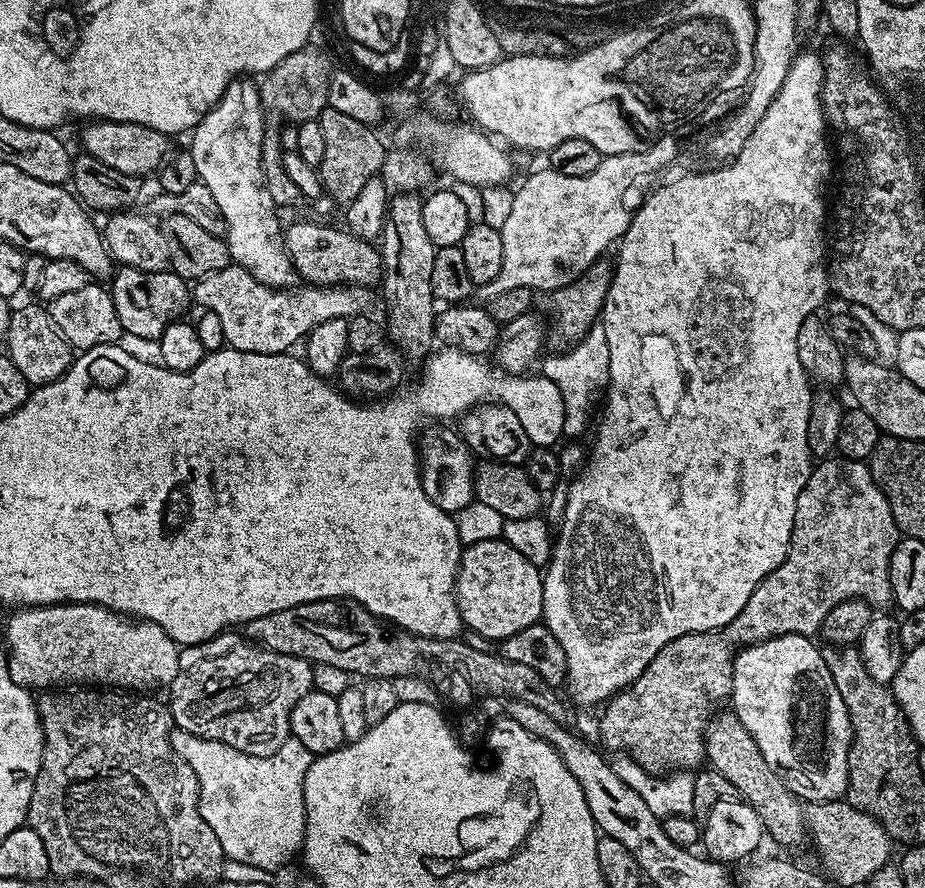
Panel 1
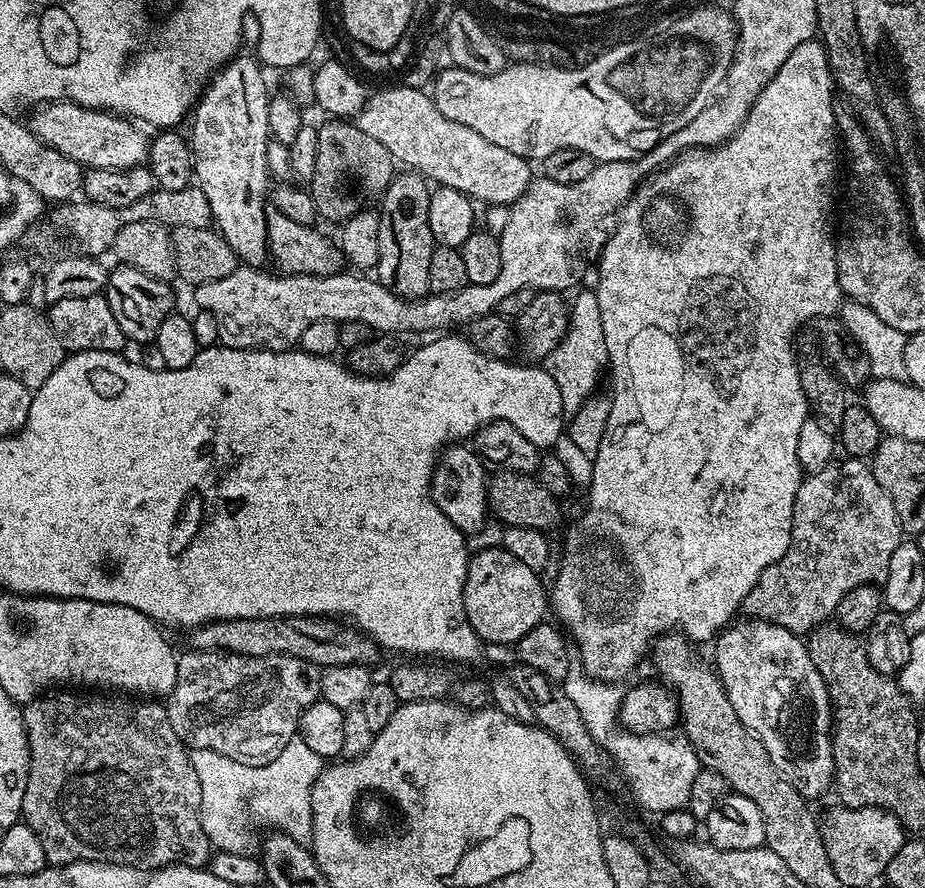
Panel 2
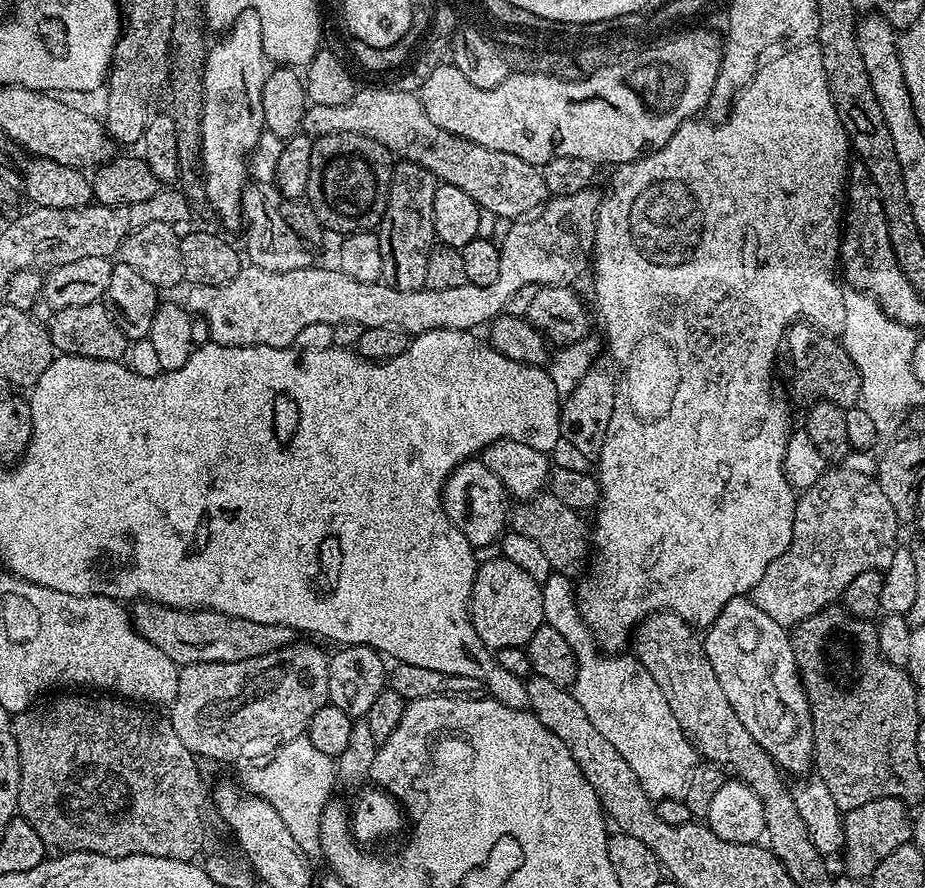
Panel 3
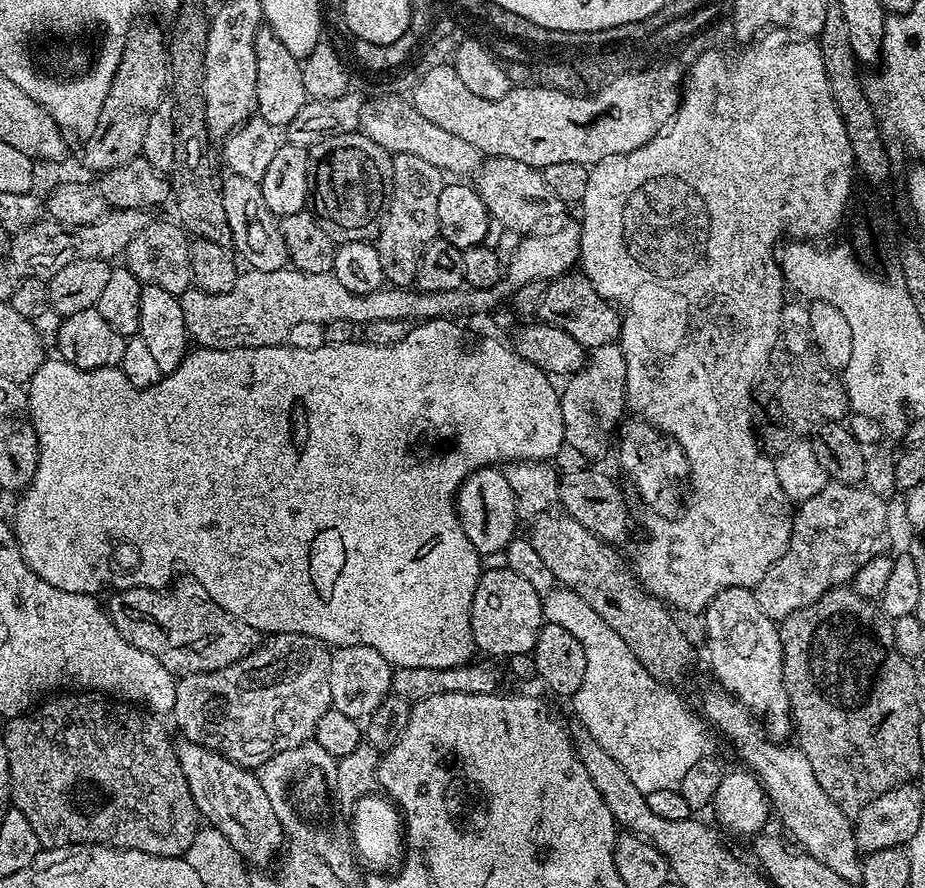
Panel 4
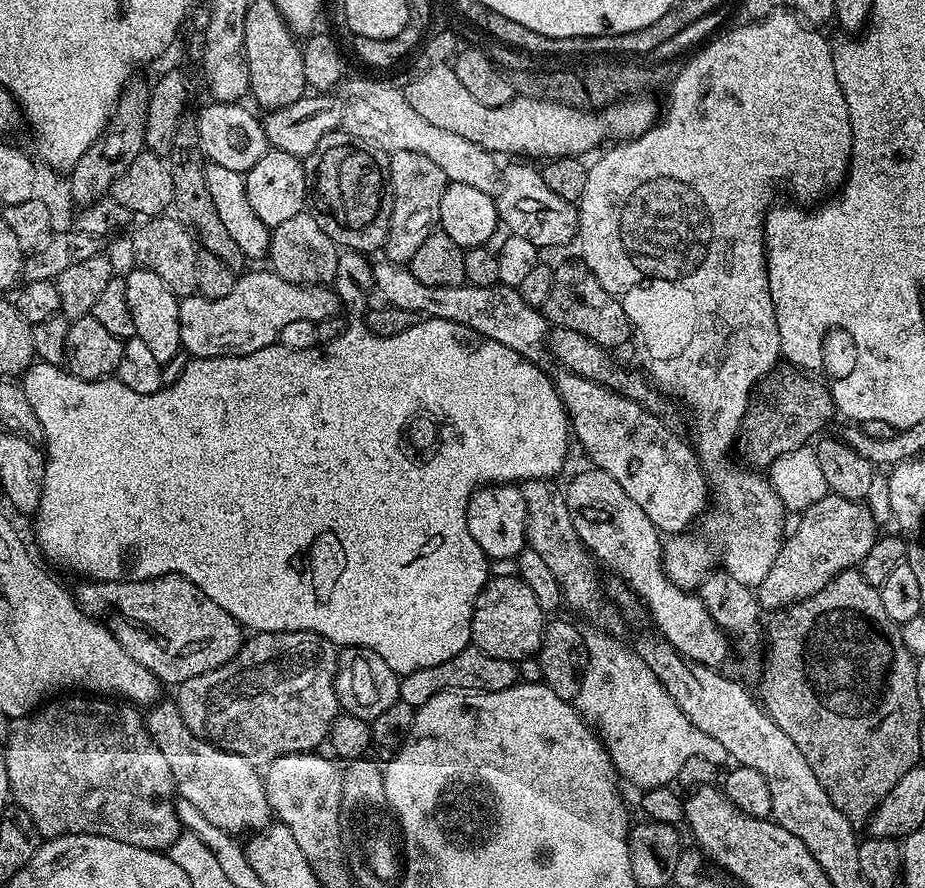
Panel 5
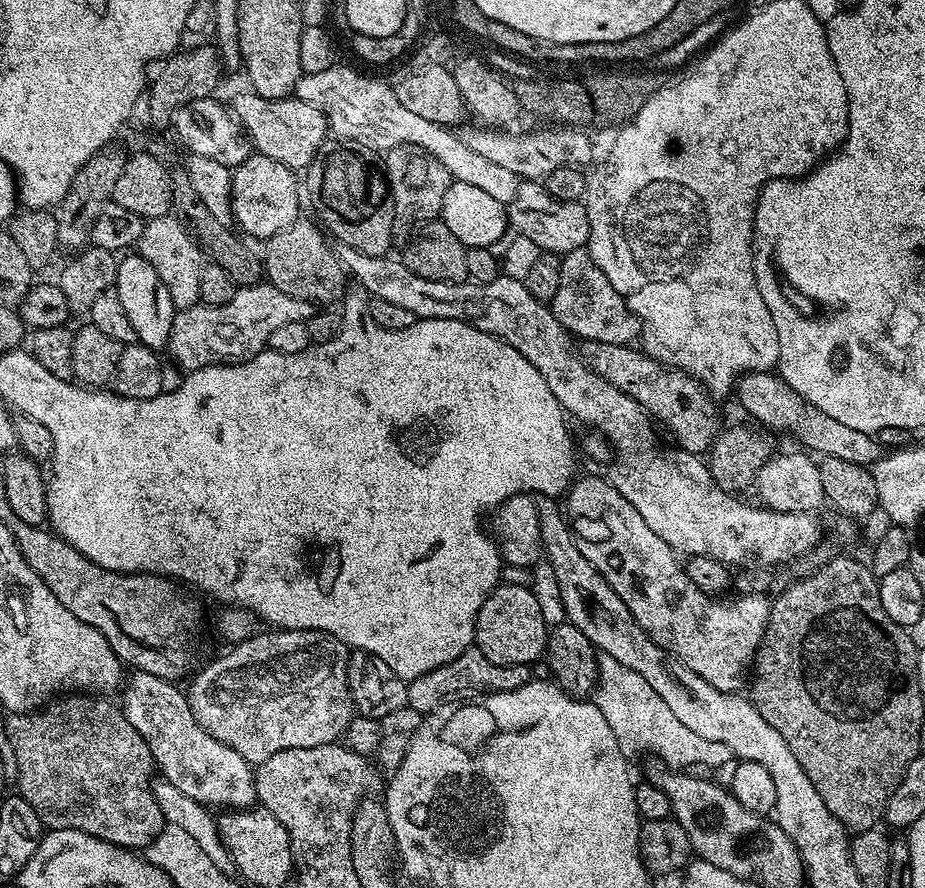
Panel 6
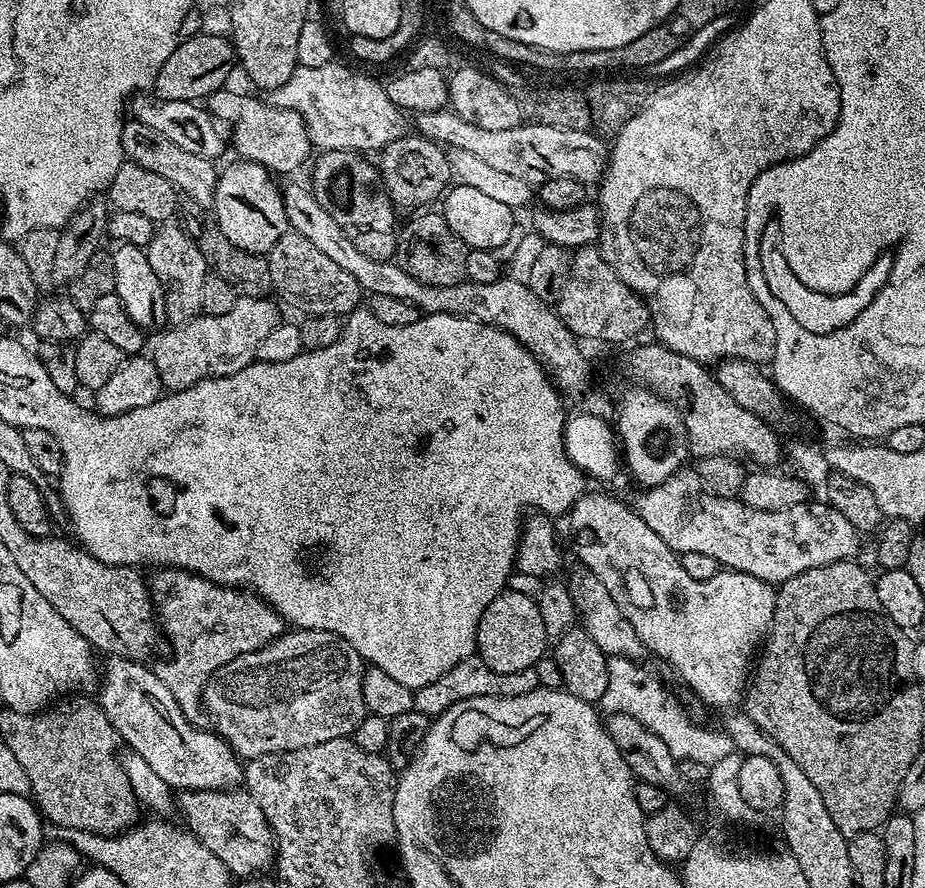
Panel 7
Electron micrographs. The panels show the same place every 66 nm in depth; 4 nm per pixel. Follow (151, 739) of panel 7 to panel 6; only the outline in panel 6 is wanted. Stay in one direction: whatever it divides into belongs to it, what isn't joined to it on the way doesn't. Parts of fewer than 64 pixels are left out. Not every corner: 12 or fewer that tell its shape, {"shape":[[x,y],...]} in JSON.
{"shape":[[133,671],[123,714],[159,775],[209,809],[257,803],[253,765],[171,680]]}

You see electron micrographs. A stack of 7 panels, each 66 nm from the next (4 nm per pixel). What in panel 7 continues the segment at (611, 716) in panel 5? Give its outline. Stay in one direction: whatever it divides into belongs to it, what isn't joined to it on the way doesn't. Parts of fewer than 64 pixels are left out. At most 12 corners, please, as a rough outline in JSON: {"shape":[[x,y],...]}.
{"shape":[[608,657],[599,707],[638,718],[678,761],[710,766],[733,752],[719,727],[684,713],[658,677]]}

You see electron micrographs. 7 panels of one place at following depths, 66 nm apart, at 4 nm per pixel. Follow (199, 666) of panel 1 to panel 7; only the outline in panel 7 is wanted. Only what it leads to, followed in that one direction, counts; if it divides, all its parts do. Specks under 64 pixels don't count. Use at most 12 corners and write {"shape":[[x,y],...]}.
{"shape":[[288,630],[204,687],[245,761],[351,737],[365,661]]}

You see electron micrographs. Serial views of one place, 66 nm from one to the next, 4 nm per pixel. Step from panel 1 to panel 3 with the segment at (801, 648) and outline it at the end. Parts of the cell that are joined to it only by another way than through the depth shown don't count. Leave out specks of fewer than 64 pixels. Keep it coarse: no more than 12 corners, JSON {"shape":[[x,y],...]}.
{"shape":[[742,595],[702,641],[785,773],[816,755],[789,629]]}

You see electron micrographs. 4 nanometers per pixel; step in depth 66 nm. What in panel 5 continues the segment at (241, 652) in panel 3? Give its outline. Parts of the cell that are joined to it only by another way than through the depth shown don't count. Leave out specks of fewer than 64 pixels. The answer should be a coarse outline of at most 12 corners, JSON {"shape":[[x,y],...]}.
{"shape":[[177,572],[84,582],[80,609],[164,686],[226,666],[245,629]]}

